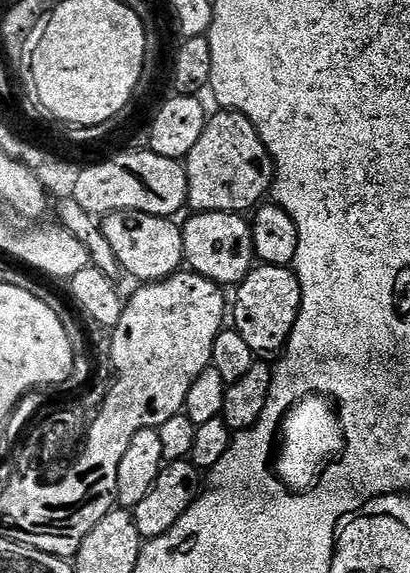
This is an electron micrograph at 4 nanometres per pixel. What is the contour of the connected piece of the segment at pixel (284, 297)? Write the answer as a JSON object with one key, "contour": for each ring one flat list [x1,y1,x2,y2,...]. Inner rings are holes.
{"contour":[[256,264,247,274,247,278,239,282,234,293,233,327,239,332,241,339,245,339,245,343,249,343,249,347,257,355,282,354,287,348,287,341,291,338,297,315,301,311,301,283,294,268,286,265]]}

